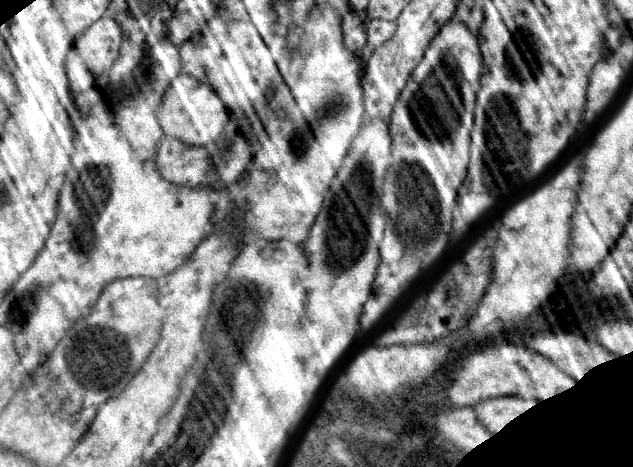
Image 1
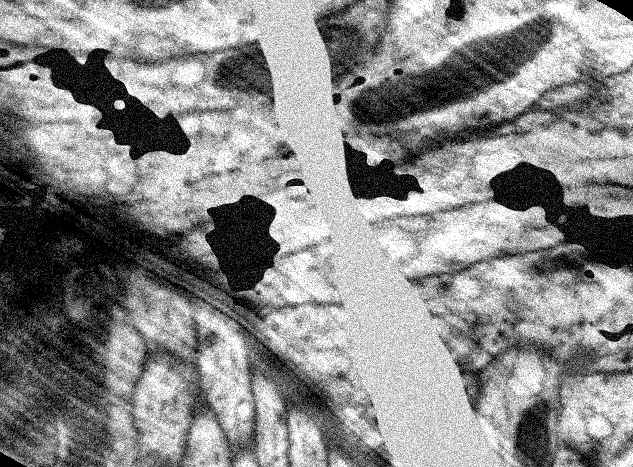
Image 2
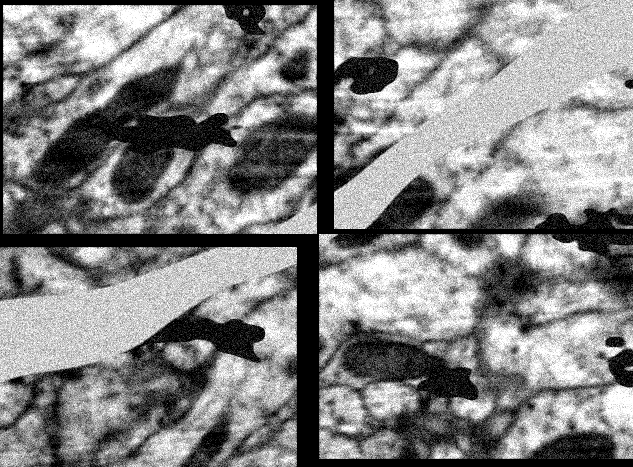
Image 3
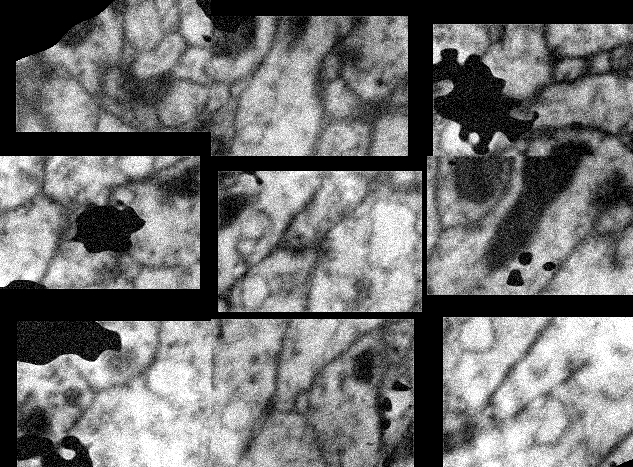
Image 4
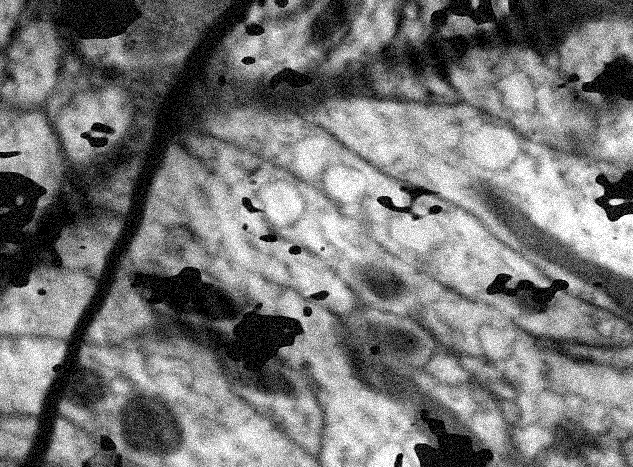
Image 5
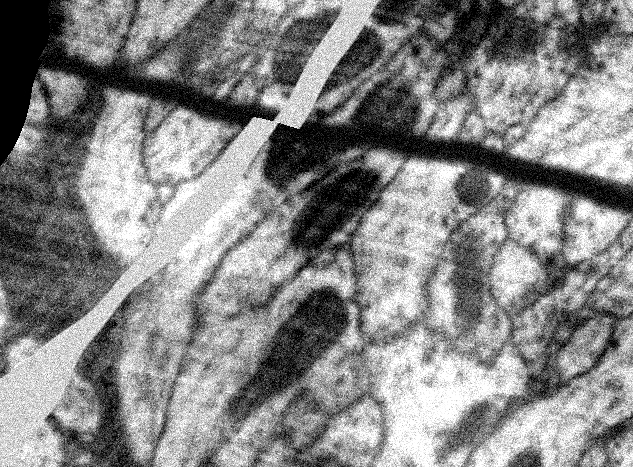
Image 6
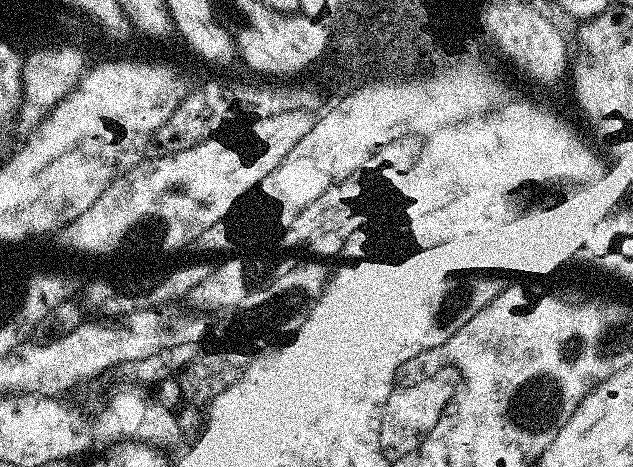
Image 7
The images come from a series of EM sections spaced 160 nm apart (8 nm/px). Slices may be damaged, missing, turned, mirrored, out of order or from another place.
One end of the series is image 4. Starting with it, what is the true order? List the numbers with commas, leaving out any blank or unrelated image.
4, 3, 6, 1, 7, 5, 2

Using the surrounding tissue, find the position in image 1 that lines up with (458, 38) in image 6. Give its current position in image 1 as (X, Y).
(454, 23)

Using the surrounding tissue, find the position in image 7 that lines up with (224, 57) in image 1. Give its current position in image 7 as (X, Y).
(358, 458)

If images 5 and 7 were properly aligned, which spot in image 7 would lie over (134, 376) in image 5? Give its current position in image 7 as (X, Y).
(546, 349)

